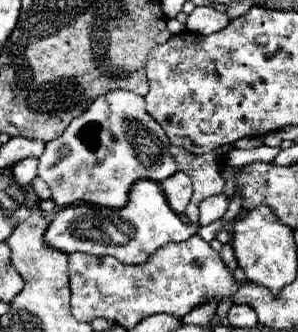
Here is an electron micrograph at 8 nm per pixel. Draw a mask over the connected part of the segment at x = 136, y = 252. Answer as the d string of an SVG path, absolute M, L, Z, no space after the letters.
M138 180L130 188L128 202L124 208L110 210L98 206L68 206L60 210L44 238L46 244L58 248L62 252L84 252L92 256L114 256L124 264L142 264L146 262L158 248L170 242L184 242L198 232L196 224L184 222L176 212L170 210L166 196L158 182Z

